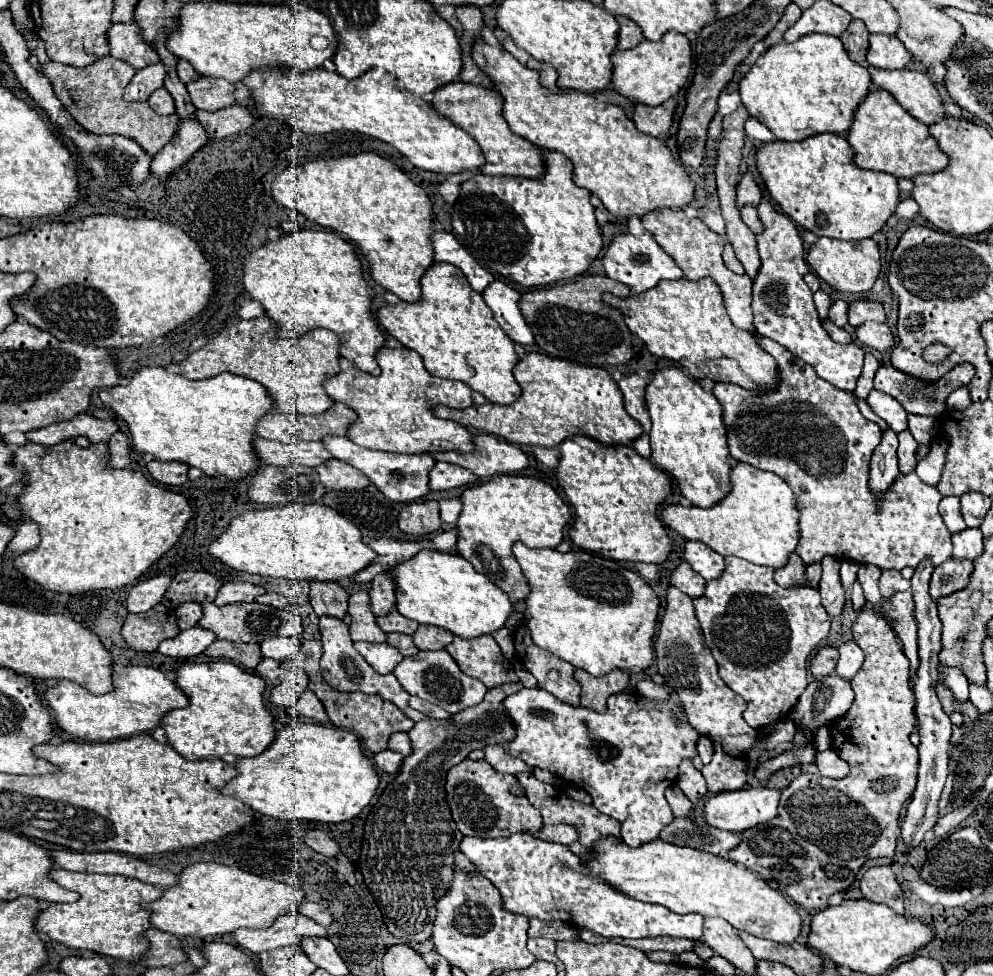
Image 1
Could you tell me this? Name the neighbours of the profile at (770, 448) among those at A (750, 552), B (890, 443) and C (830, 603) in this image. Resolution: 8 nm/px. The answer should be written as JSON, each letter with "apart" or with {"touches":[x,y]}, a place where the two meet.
{"A":{"touches":[790,489]},"B":{"touches":[869,473]},"C":{"touches":[831,556]}}

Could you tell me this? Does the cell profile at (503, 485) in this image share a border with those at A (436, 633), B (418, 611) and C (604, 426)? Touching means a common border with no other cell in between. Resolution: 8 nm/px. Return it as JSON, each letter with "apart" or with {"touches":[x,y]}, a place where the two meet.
{"A":"apart","B":{"touches":[486,577]},"C":"apart"}

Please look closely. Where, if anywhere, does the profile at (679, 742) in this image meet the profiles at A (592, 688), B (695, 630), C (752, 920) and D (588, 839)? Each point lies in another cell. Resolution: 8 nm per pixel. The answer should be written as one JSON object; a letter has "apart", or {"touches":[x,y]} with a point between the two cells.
{"A":{"touches":[605,702]},"B":{"touches":[687,716]},"C":{"touches":[639,845]},"D":{"touches":[610,817]}}

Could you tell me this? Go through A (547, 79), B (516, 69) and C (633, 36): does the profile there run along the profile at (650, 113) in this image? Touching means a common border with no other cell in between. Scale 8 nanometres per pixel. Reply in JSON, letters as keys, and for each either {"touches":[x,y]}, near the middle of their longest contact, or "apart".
{"A":"apart","B":{"touches":[643,131]},"C":"apart"}

